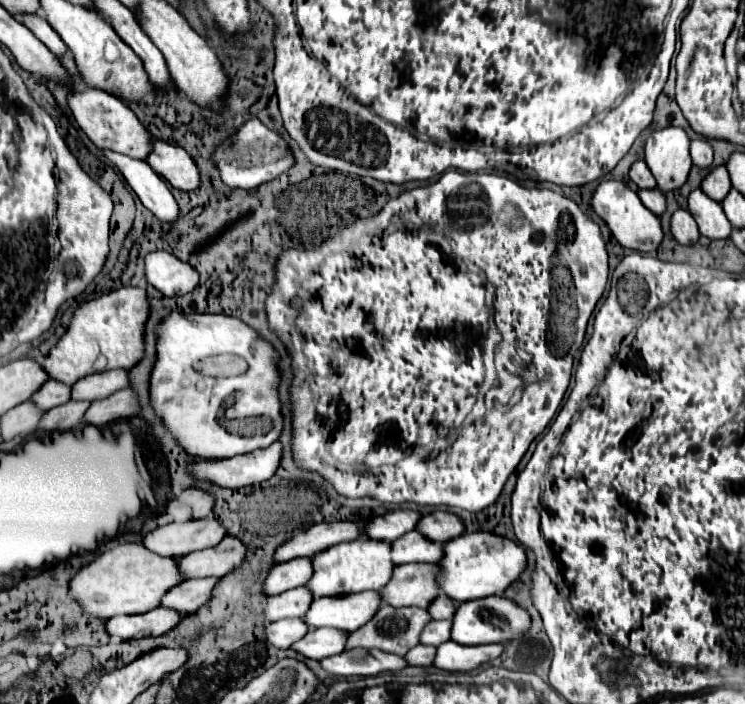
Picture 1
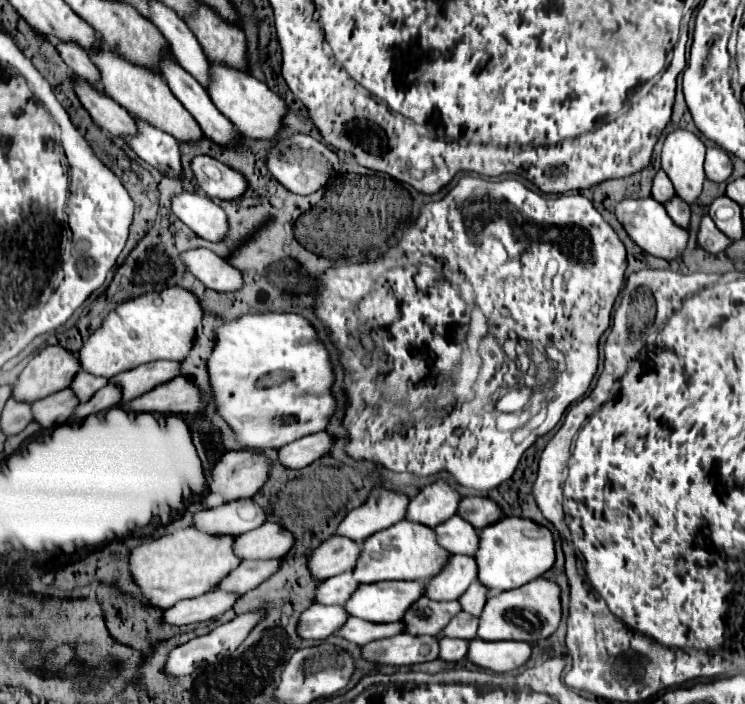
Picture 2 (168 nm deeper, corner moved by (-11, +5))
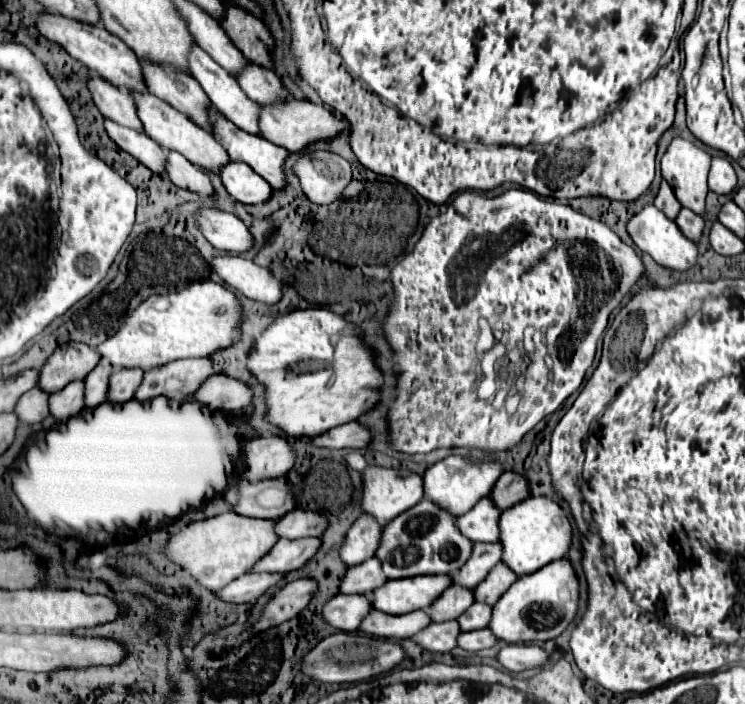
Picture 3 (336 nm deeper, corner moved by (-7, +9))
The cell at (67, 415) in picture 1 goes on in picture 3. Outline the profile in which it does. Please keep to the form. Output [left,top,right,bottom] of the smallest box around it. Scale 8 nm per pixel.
[108,368,144,404]

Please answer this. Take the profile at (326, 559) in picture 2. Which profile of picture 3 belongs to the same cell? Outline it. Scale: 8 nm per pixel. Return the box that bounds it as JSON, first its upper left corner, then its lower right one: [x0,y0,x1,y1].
[340,516,384,566]

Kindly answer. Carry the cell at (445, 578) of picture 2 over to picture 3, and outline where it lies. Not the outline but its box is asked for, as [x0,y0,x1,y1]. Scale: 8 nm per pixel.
[452,542,502,588]

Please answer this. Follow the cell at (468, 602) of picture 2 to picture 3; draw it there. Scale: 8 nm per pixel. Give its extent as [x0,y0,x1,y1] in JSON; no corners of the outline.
[474,562,518,604]

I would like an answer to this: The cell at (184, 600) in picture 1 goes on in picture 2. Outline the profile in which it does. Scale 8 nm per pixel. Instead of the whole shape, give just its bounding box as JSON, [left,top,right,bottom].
[212,560,276,594]

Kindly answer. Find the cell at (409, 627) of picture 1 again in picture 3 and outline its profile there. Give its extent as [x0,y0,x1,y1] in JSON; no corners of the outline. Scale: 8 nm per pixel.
[430,584,474,622]

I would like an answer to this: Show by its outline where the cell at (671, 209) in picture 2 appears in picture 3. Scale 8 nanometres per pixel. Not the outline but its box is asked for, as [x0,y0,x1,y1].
[676,208,704,244]

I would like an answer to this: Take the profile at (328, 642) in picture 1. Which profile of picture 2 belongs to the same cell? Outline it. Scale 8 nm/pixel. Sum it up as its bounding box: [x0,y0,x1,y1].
[336,618,400,646]

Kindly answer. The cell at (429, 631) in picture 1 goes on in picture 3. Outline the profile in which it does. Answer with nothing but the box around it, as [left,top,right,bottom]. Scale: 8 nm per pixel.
[460,602,492,632]

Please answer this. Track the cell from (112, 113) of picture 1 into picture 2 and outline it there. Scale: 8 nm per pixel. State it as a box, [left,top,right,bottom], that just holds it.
[122,116,180,176]

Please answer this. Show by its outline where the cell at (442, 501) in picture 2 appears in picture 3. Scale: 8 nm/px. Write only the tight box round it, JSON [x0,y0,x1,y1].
[424,456,504,516]

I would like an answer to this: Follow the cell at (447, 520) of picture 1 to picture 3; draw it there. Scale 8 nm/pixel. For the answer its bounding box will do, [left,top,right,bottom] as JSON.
[490,472,530,510]

